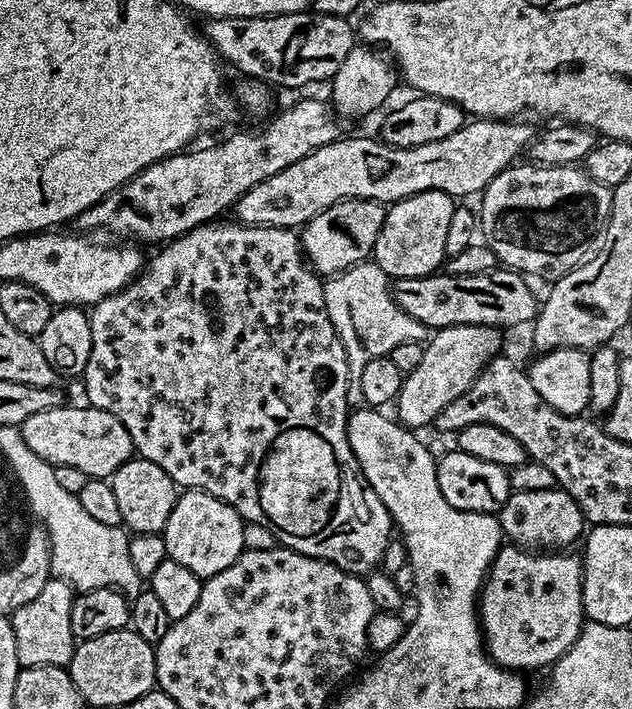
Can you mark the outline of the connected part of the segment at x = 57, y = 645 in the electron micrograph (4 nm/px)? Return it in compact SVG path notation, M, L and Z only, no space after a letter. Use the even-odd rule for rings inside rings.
M51 579L31 602L26 602L22 610L11 613L14 630L14 650L18 650L21 668L30 666L65 667L72 661L77 646L77 638L70 626L70 612L74 599L74 589L67 580Z

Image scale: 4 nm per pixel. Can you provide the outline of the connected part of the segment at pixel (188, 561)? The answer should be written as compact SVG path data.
M181 491L176 497L174 510L170 510L170 518L166 518L162 533L168 559L186 566L190 574L201 578L222 574L222 570L226 570L226 566L230 566L245 551L242 538L245 523L232 507L210 493Z

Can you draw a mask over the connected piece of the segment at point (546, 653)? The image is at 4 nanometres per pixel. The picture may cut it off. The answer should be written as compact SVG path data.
M519 546L501 547L478 597L478 615L484 646L496 664L513 670L544 667L547 669L560 660L562 654L570 650L570 646L574 646L578 634L586 623L582 602L584 565L579 555L567 556L568 554L564 550L547 552Z

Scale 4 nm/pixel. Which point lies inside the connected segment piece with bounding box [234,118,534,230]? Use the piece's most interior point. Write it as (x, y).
(355, 167)

